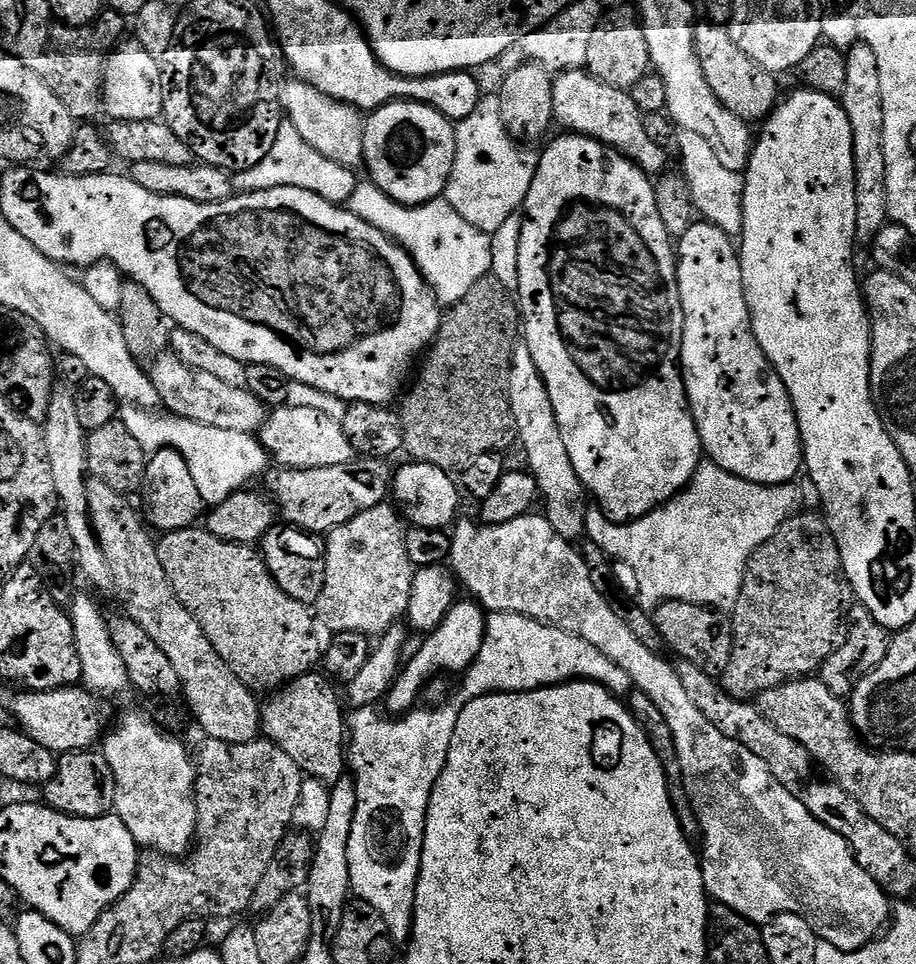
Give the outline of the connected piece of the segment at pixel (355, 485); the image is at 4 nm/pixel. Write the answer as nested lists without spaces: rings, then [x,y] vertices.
[[[356,458],[342,466],[280,468],[269,478],[267,491],[285,525],[313,534],[327,534],[342,526],[342,522],[350,522],[350,518],[389,499],[394,472],[384,464],[387,463],[380,458]]]

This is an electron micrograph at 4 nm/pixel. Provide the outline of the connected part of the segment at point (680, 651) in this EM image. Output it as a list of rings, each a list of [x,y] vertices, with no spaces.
[[[668,600],[659,604],[651,613],[656,632],[668,643],[668,648],[676,656],[681,656],[685,665],[701,668],[707,676],[719,678],[726,670],[732,653],[732,626],[724,620],[719,611],[705,608],[703,604],[691,604],[681,600]]]

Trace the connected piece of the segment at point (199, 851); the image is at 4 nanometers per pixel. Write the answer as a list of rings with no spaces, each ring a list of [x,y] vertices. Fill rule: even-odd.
[[[265,738],[248,740],[245,744],[208,740],[194,752],[194,769],[196,833],[190,855],[183,862],[176,858],[165,859],[159,854],[147,859],[152,868],[152,936],[168,936],[170,930],[182,926],[187,920],[247,913],[266,865],[281,851],[284,831],[292,824],[292,808],[300,795],[302,773],[299,767]]]

